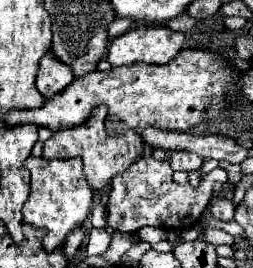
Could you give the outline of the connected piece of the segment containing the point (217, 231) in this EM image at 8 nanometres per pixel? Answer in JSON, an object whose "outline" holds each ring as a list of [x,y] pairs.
{"outline":[[[205,228],[203,238],[205,238],[207,242],[215,244],[215,246],[219,246],[219,244],[229,244],[229,246],[231,246],[231,244],[233,244],[233,236],[227,234],[227,232],[221,230],[221,228]]]}

